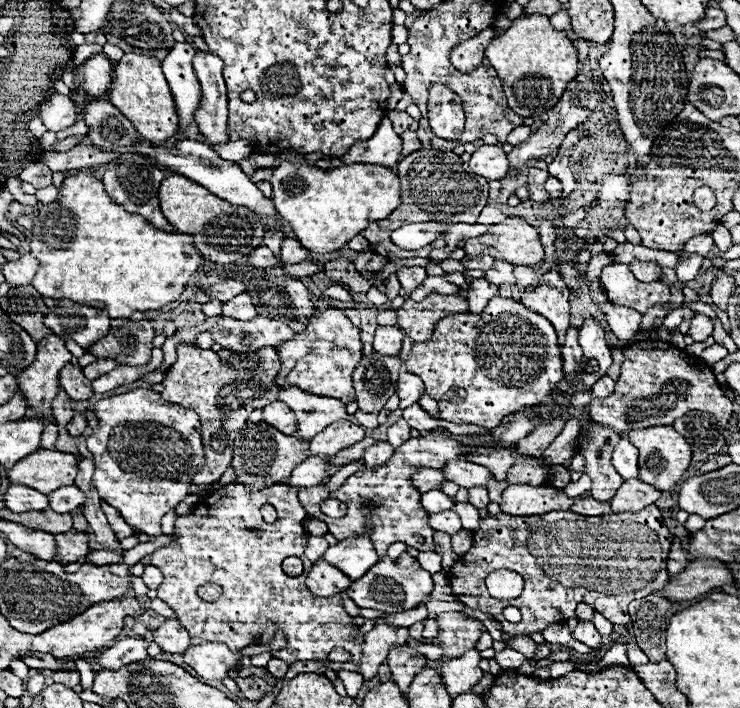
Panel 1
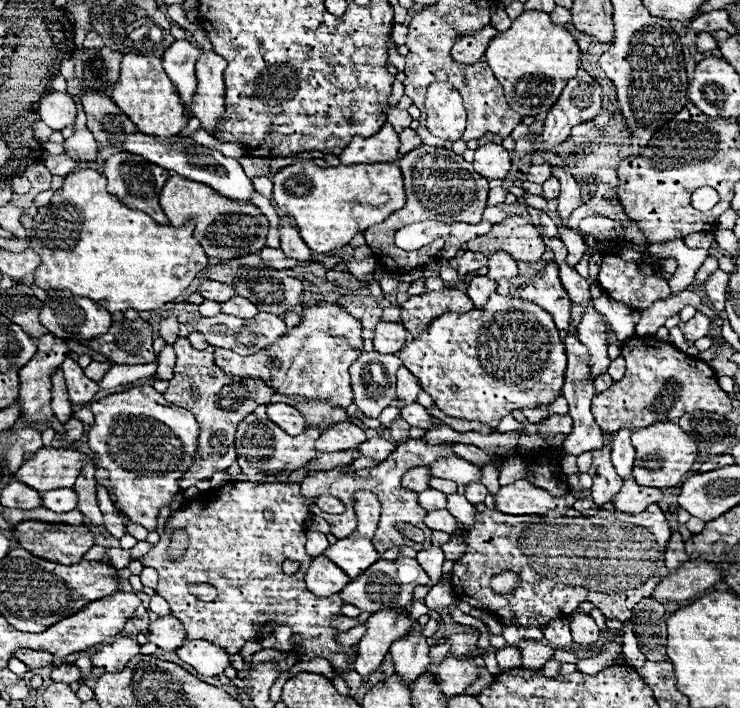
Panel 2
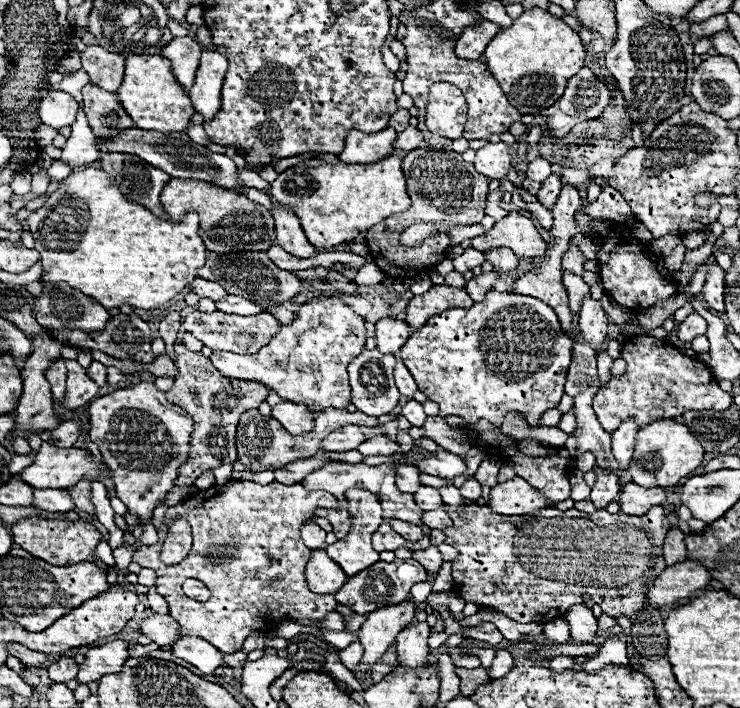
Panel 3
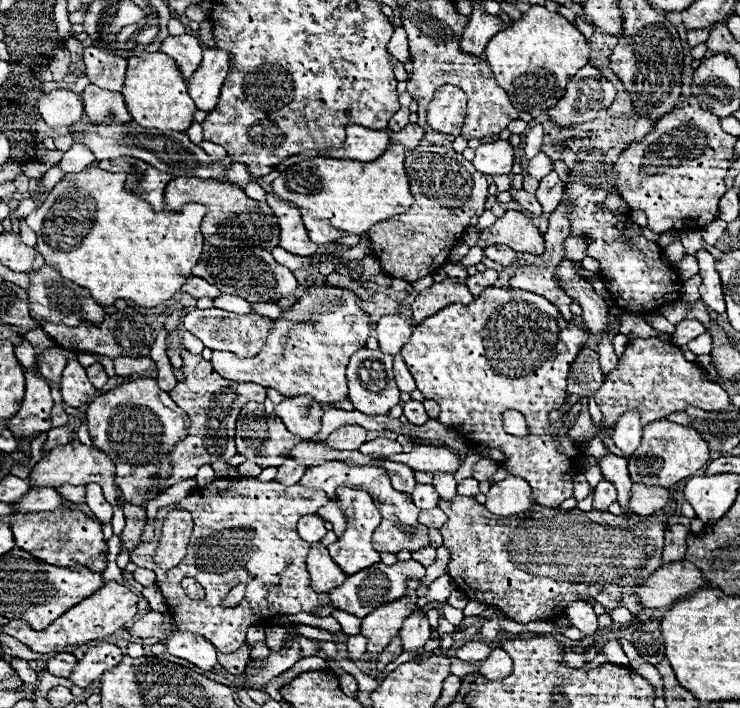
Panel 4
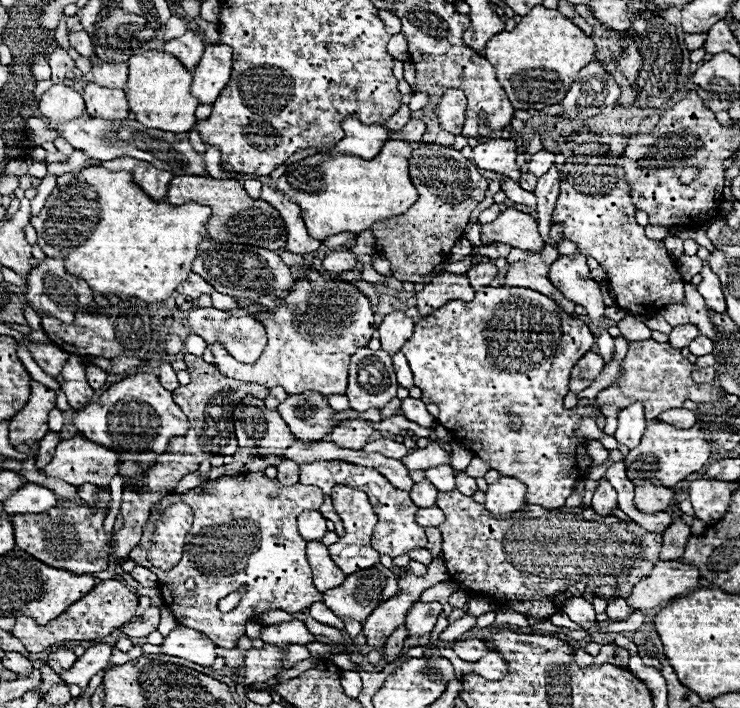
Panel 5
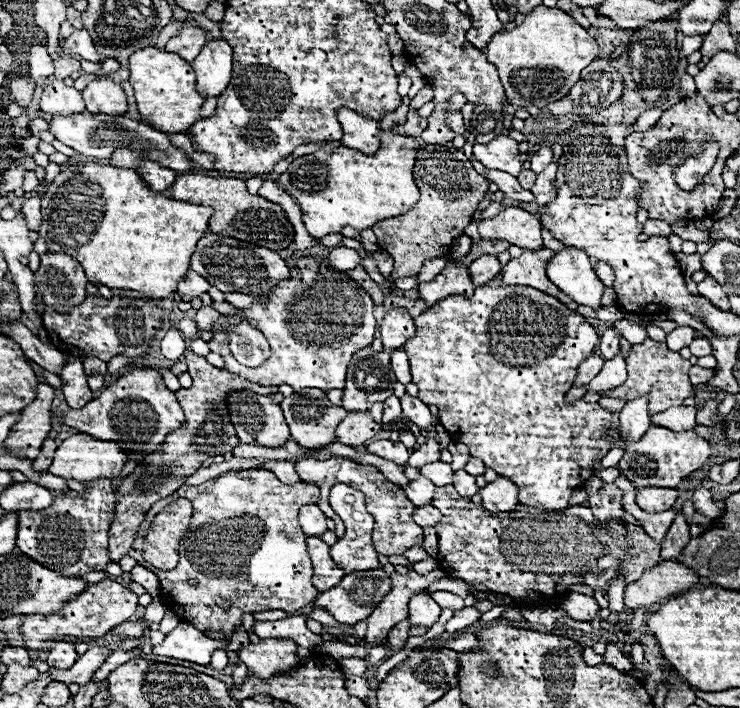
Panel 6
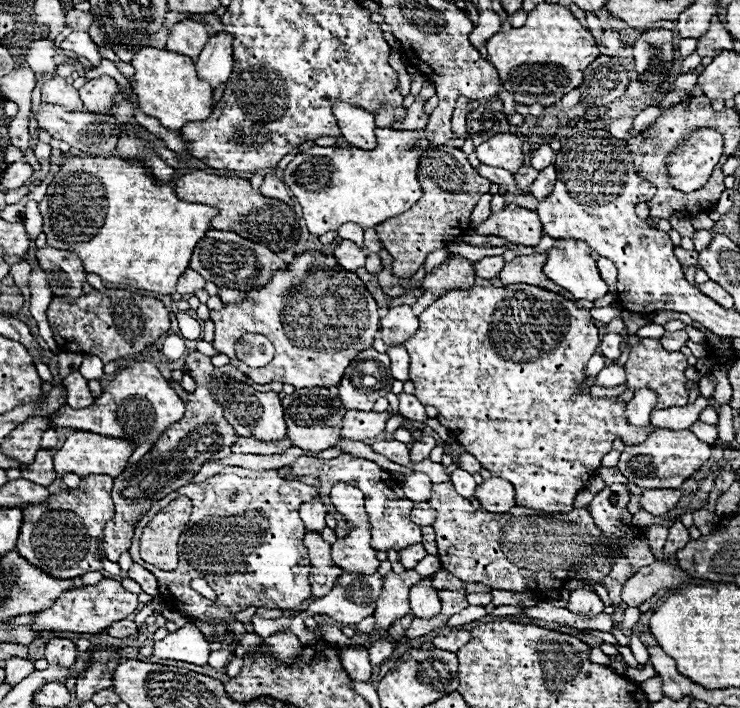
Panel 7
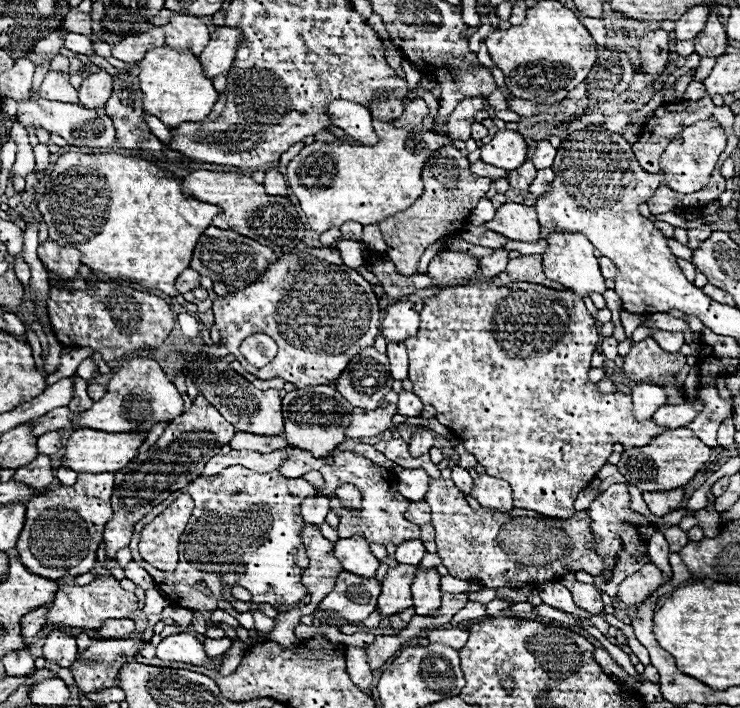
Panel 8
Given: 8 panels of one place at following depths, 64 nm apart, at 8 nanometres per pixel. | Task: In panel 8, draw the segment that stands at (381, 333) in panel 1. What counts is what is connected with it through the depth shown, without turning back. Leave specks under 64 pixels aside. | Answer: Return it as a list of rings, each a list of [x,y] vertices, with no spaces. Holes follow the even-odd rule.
[[[396,302],[386,308],[382,320],[382,336],[388,342],[404,342],[410,336],[416,336],[420,316],[414,310],[412,302]]]

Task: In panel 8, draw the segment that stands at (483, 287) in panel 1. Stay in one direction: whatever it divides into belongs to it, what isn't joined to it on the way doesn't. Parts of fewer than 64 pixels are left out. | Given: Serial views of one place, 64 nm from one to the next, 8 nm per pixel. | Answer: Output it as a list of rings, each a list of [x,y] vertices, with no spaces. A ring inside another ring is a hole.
[[[504,248],[496,250],[492,256],[480,258],[480,270],[486,278],[494,278],[500,272],[504,272],[506,264],[508,264],[508,250],[504,250]]]

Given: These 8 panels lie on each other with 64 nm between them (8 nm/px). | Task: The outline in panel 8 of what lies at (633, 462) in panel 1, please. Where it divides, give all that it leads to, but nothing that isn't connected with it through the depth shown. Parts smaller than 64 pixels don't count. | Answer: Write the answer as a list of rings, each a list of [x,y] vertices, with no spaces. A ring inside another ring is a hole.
[[[636,384],[632,386],[632,414],[638,422],[650,420],[652,414],[664,406],[666,394],[660,386],[654,384]]]

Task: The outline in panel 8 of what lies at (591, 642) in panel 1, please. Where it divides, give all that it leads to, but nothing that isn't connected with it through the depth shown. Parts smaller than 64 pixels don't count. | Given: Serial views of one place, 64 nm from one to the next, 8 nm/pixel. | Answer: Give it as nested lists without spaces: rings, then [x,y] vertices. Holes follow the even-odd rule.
[[[574,582],[572,586],[572,598],[574,604],[590,614],[600,614],[604,610],[604,602],[600,598],[600,592],[592,586],[592,584],[582,584],[582,582]]]

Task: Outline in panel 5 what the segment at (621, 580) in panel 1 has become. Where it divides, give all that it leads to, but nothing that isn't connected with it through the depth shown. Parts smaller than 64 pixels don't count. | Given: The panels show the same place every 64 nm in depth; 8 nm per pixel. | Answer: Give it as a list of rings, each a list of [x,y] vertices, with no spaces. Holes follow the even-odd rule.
[[[460,492],[438,494],[436,506],[442,508],[446,516],[438,530],[442,535],[446,568],[452,580],[471,594],[506,604],[510,610],[520,612],[526,618],[550,618],[562,610],[566,600],[574,596],[580,598],[584,592],[596,594],[606,602],[612,598],[628,600],[632,592],[630,588],[648,576],[660,560],[662,534],[646,532],[638,524],[624,522],[616,516],[600,516],[600,522],[584,520],[582,514],[570,514],[562,510],[550,510],[542,518],[492,516],[492,512],[488,512],[482,504]]]

